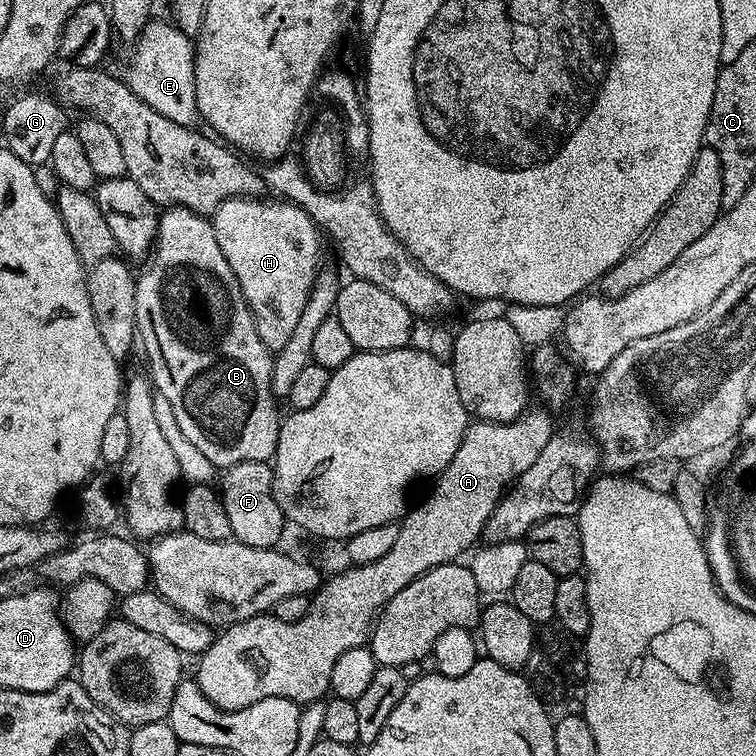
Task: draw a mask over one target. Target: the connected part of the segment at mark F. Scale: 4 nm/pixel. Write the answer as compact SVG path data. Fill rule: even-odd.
M262 460L238 462L223 469L218 480L218 491L222 506L226 506L226 515L230 522L232 539L246 546L259 548L276 548L284 536L286 517L278 498L274 494L273 465ZM224 476L224 477L223 477Z

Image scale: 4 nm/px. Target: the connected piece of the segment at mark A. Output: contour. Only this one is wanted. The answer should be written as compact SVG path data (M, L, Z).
M527 410L518 419L505 424L479 419L469 423L454 458L450 458L443 472L435 477L432 493L399 521L400 533L390 554L378 558L378 562L352 564L341 576L332 576L329 580L327 577L311 597L306 618L298 618L298 622L282 622L274 615L261 614L227 625L221 631L224 633L221 636L219 633L207 650L199 653L194 679L202 694L222 710L242 710L246 706L254 706L254 702L262 702L262 698L275 696L290 698L301 706L319 701L324 696L323 692L330 689L334 662L338 662L338 657L346 654L346 650L363 648L369 643L374 621L388 600L394 598L398 590L406 590L414 578L426 574L434 566L459 561L460 555L477 543L476 538L481 537L490 514L494 514L505 492L533 464L538 454L542 454L542 446L546 446L554 435L552 420L548 417L551 415L547 411L539 411Z

